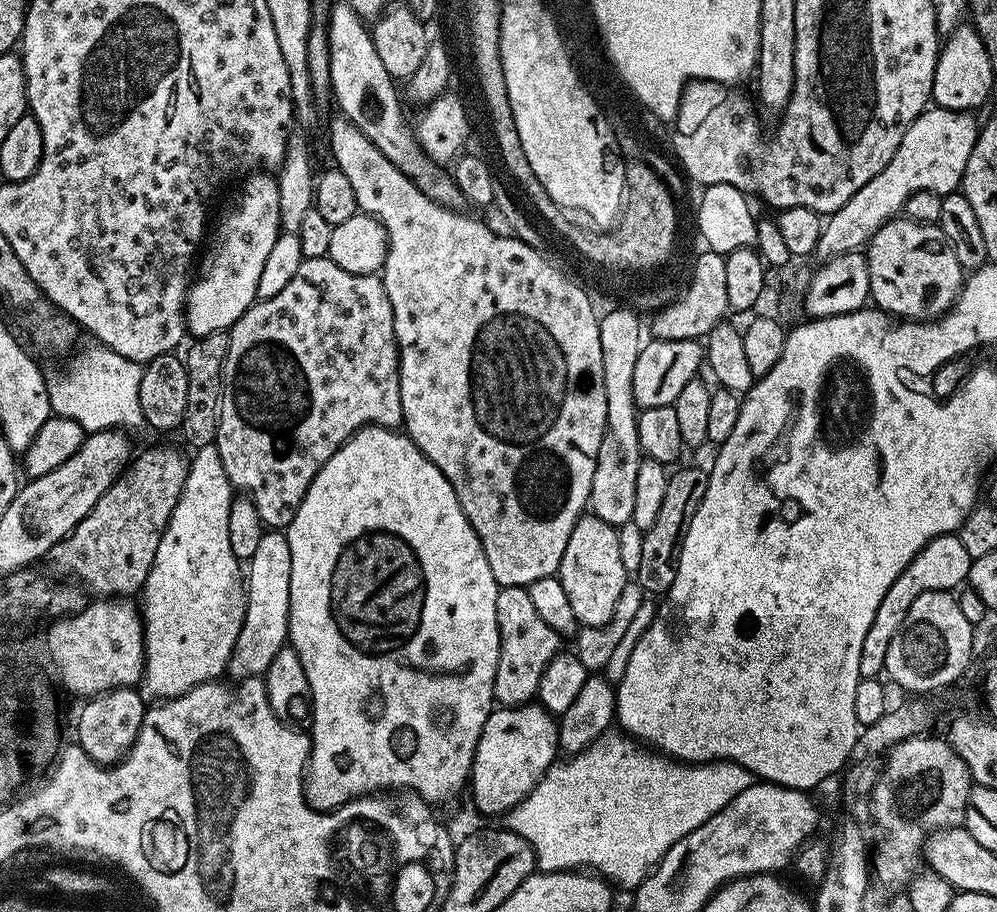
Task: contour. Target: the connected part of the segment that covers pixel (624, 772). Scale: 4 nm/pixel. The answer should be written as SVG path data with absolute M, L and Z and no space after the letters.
M605 734L600 736L589 748L575 753L571 758L568 758L565 764L560 764L561 762L553 763L552 767L548 769L546 775L537 783L536 787L511 809L510 815L512 815L513 822L516 823L515 831L523 840L528 841L532 845L533 853L538 857L539 862L564 864L569 870L588 869L593 873L599 874L605 881L611 882L613 885L625 884L629 890L632 890L637 886L643 885L644 881L649 879L650 873L659 865L656 863L659 860L663 861L667 857L670 846L674 846L674 842L686 838L686 834L698 830L698 826L702 826L714 814L721 812L739 792L746 790L748 785L753 783L754 776L751 776L740 765L740 762L704 762L699 766L692 766L696 768L683 768L682 765L675 764L672 761L675 759L665 758L663 755L660 755L660 757L656 756L656 754L650 754L646 758L641 758L632 753L633 741L629 737L612 735Z

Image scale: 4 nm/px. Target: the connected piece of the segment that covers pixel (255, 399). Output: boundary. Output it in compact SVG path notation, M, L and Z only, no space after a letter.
M309 256L302 260L301 264L298 266L297 273L294 274L294 278L292 278L290 282L286 282L286 286L283 287L282 290L278 290L278 294L273 297L265 296L257 299L256 303L246 310L246 314L242 314L242 318L238 318L238 322L233 324L228 332L228 353L226 354L226 362L224 363L224 393L220 399L220 421L218 422L218 434L216 435L215 446L218 450L218 454L222 454L222 466L226 466L226 478L230 478L233 489L235 489L237 493L248 497L256 504L262 524L269 529L287 529L288 523L292 521L294 514L298 510L298 506L302 502L302 498L308 493L310 482L314 482L318 470L322 470L322 466L326 466L326 462L329 458L331 458L354 433L369 426L396 430L399 429L403 423L402 394L400 393L400 347L396 345L396 335L394 334L394 310L390 306L390 298L386 294L383 279L381 279L379 275L373 274L367 276L366 274L347 273L346 270L342 270L342 267L330 260L328 256Z

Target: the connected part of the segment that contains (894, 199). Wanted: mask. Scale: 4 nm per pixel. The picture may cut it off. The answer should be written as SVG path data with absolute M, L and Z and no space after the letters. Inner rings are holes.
M929 107L902 134L894 158L846 206L831 213L823 221L820 241L816 252L821 257L841 256L843 252L855 252L872 243L874 234L882 230L887 220L897 219L904 211L904 204L914 194L932 192L935 196L945 197L961 187L966 162L970 150L974 150L976 138L980 135L981 125L976 124L972 112L955 112L949 108Z

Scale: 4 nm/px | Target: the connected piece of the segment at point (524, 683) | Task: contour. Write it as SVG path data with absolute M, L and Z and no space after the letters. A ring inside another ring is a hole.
M501 588L496 609L498 610L498 630L500 631L500 657L492 695L501 705L520 706L537 695L540 679L546 666L561 651L562 638L553 628L546 626L546 622L542 622L542 614L538 614L536 607L531 604L527 588Z

